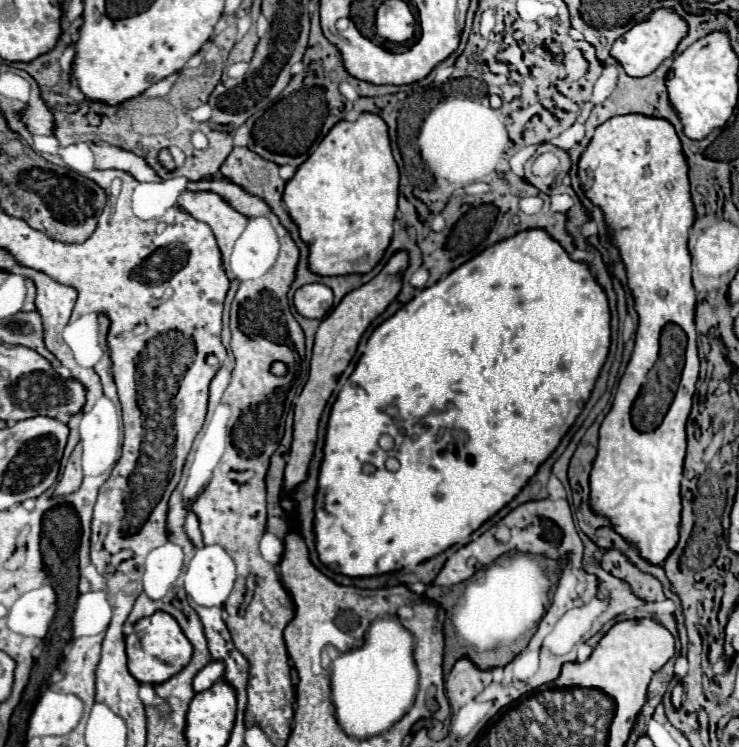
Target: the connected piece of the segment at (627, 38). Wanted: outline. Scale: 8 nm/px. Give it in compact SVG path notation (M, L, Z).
M657 8L643 22L635 24L627 34L615 40L611 56L623 64L629 76L647 76L675 52L677 44L687 36L687 30L687 22L673 8Z

